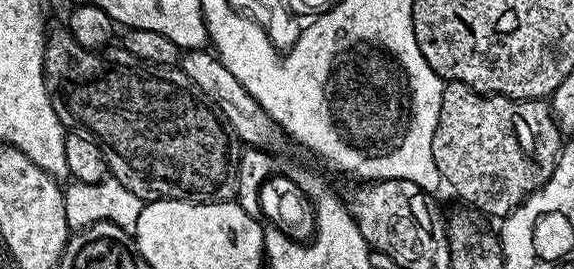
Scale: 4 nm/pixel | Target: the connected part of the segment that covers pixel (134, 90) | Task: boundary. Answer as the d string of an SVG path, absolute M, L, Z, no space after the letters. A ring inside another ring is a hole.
M61 29L61 31L50 30L45 44L45 88L47 89L47 97L51 101L51 109L55 109L61 124L66 129L88 131L103 149L103 157L109 166L109 175L117 179L120 185L125 186L131 193L135 193L145 203L154 203L160 199L188 199L190 203L228 203L236 200L238 144L231 138L231 132L217 108L197 88L195 81L191 81L191 77L187 77L187 73L181 71L180 66L149 63L146 59L135 57L121 45L110 45L100 51L92 51L76 43L72 33L67 29Z

